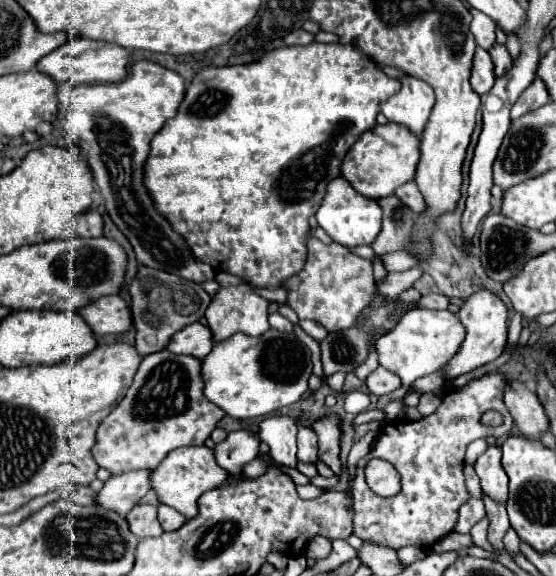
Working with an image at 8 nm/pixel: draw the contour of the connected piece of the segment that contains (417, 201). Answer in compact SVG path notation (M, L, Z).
M408 181L408 183L404 183L402 187L398 187L396 189L396 197L404 203L404 205L408 205L414 213L420 213L426 205L424 205L424 199L422 199L422 193L418 191L418 187L416 187L416 181Z

